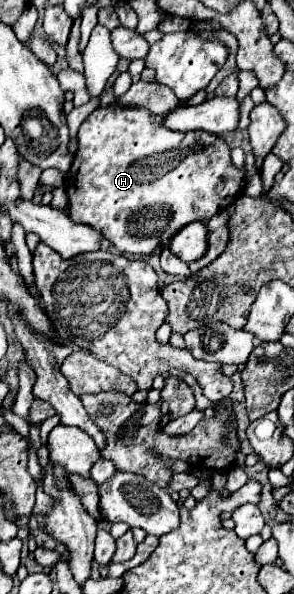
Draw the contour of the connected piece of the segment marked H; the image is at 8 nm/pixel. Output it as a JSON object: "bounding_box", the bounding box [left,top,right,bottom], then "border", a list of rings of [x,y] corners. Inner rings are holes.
{"bounding_box":[65,105,247,255],"border":[[[109,105],[109,107],[97,107],[79,127],[79,149],[73,155],[73,165],[69,169],[69,173],[65,175],[65,187],[67,187],[67,195],[69,195],[69,215],[71,219],[75,219],[75,223],[89,223],[91,227],[95,227],[97,231],[103,231],[103,237],[109,239],[119,253],[129,253],[129,255],[151,255],[157,249],[161,251],[163,247],[169,247],[171,239],[189,223],[193,221],[209,221],[215,213],[219,213],[221,209],[229,207],[243,191],[245,191],[245,177],[247,177],[247,169],[237,169],[231,163],[231,151],[227,147],[227,143],[213,133],[207,131],[189,131],[189,133],[179,133],[173,129],[167,129],[163,125],[167,113],[161,115],[153,115],[149,113],[145,107],[121,107],[121,105]]]}

